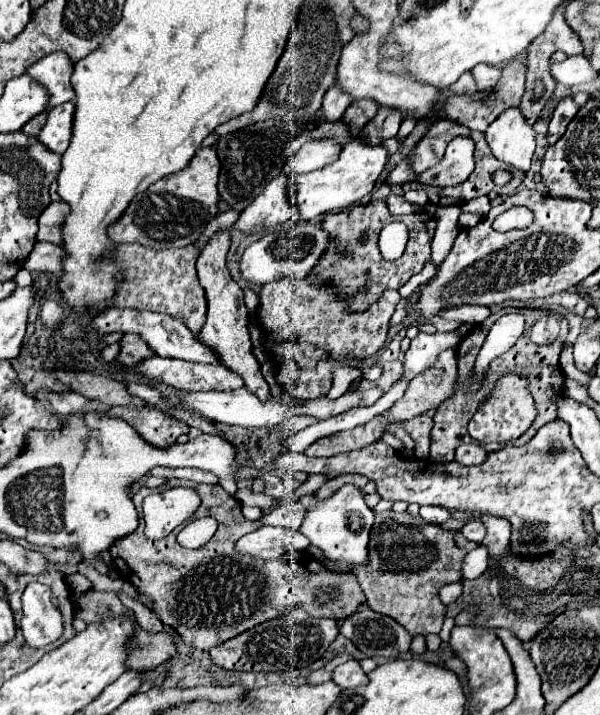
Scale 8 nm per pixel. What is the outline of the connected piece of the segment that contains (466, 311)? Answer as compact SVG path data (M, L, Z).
M458 305L458 307L446 307L440 317L448 321L458 321L458 323L472 323L479 325L490 315L488 307L482 305Z

